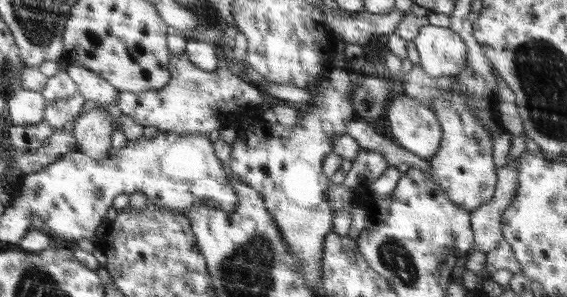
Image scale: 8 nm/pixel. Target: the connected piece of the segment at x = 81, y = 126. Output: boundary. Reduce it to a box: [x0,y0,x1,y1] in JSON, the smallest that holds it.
[72,108,115,160]

